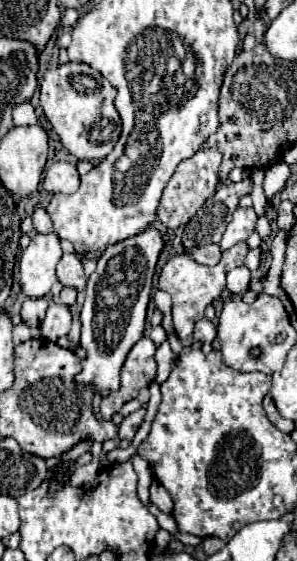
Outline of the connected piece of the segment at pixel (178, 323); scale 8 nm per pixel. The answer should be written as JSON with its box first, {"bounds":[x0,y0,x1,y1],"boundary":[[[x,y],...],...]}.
{"bounds":[159,243,249,347],"boundary":[[[237,243],[237,245],[233,245],[231,249],[227,249],[223,253],[221,261],[215,267],[201,267],[203,271],[191,271],[191,257],[187,257],[187,255],[175,255],[163,267],[163,271],[159,275],[159,289],[167,291],[173,299],[173,305],[171,305],[173,327],[175,327],[175,333],[177,333],[177,337],[181,339],[181,343],[185,347],[191,347],[191,343],[193,343],[193,325],[195,325],[195,321],[203,319],[205,307],[213,301],[217,301],[221,291],[225,289],[227,271],[233,269],[233,267],[241,267],[247,251],[249,251],[247,243]]]}

